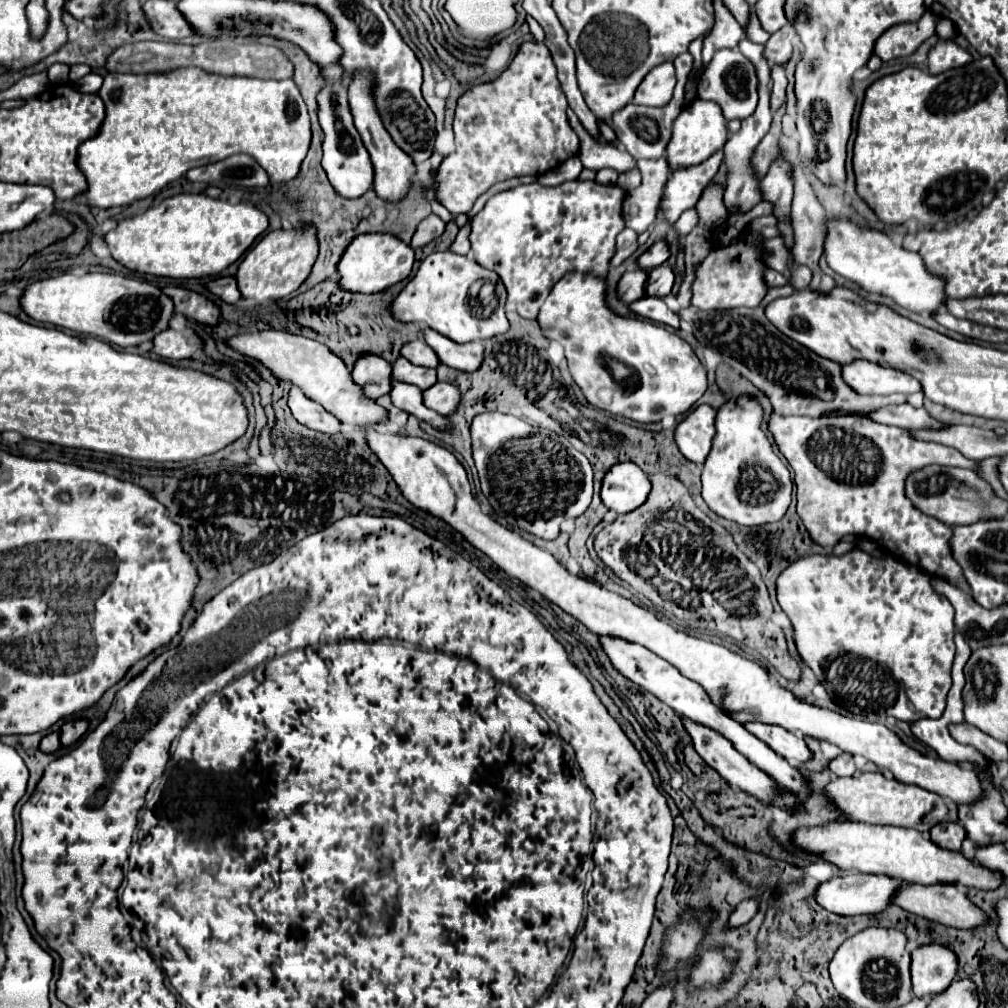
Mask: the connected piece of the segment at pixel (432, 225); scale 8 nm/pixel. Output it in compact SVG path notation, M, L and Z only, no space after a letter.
M429 214L429 216L427 216L425 220L421 220L421 224L417 226L417 232L415 232L413 240L411 240L411 246L413 246L413 248L425 246L425 244L429 244L431 240L439 238L439 236L443 234L443 230L445 230L445 222L443 222L439 216Z

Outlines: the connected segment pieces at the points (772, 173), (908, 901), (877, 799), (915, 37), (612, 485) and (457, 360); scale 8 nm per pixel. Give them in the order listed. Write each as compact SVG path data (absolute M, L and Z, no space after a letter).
M779 152L769 166L767 176L761 180L763 200L775 204L773 214L781 220L781 236L785 238L787 246L793 246L793 230L787 224L787 216L791 214L791 198L793 198L793 164L785 158L785 152Z
M907 884L895 894L895 904L911 914L923 916L927 920L933 920L945 926L963 928L963 930L973 930L975 926L983 926L989 922L987 914L979 906L975 906L965 894L965 888L959 888L957 884L933 884L933 886Z
M861 772L849 778L833 778L831 784L825 788L825 794L831 796L833 802L851 820L867 824L891 824L927 832L947 818L947 804L943 796L923 790L915 784L903 784L895 778L887 778L881 772Z
M929 10L921 16L917 22L909 24L897 24L885 30L879 40L875 42L875 54L881 60L891 60L891 58L903 58L913 54L927 38L935 34L937 28L937 16L933 16Z
M627 460L607 470L601 486L601 500L609 510L627 514L645 502L649 490L651 482L647 474L637 464Z
M431 328L423 330L423 340L435 350L439 360L451 368L457 370L477 370L483 360L483 342L467 342L467 344L457 344L451 342L451 338L437 334Z

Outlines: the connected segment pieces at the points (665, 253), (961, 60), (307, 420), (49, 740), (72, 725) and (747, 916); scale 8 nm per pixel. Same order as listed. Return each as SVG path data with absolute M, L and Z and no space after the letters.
M661 240L661 242L653 244L649 250L645 250L645 252L639 256L637 266L639 266L641 270L647 270L647 272L649 272L649 270L661 266L667 258L669 258L669 248L667 248L667 244Z
M939 40L937 46L929 52L929 72L941 74L951 68L965 66L971 60L973 60L971 54L959 48L953 40Z
M291 386L289 408L291 408L293 416L311 430L325 432L325 434L339 432L341 422L335 416L331 416L327 410L323 410L323 406L319 406L317 402L311 402L309 398L305 398L305 394L297 386Z
M51 732L51 734L47 734L43 740L41 740L41 746L39 746L39 750L43 752L43 754L53 754L53 752L57 752L59 750L59 734L57 732Z
M85 720L65 722L63 728L61 728L61 744L63 744L63 746L71 746L71 744L75 744L85 732L87 732L87 722L85 722Z
M747 898L747 900L743 900L743 902L735 908L735 912L731 914L729 924L731 924L731 926L741 926L741 924L749 922L749 920L757 914L757 908L759 908L759 900L757 900L757 898Z

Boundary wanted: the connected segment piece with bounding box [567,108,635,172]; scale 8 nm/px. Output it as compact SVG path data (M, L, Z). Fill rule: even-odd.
M571 108L567 110L567 114L569 114L569 124L579 134L579 140L581 140L579 158L585 168L593 168L593 170L615 168L617 172L627 172L635 168L635 160L623 150L619 142L611 144L611 142L605 142L603 138L591 138L591 134L583 130L583 124L577 120L577 114Z

